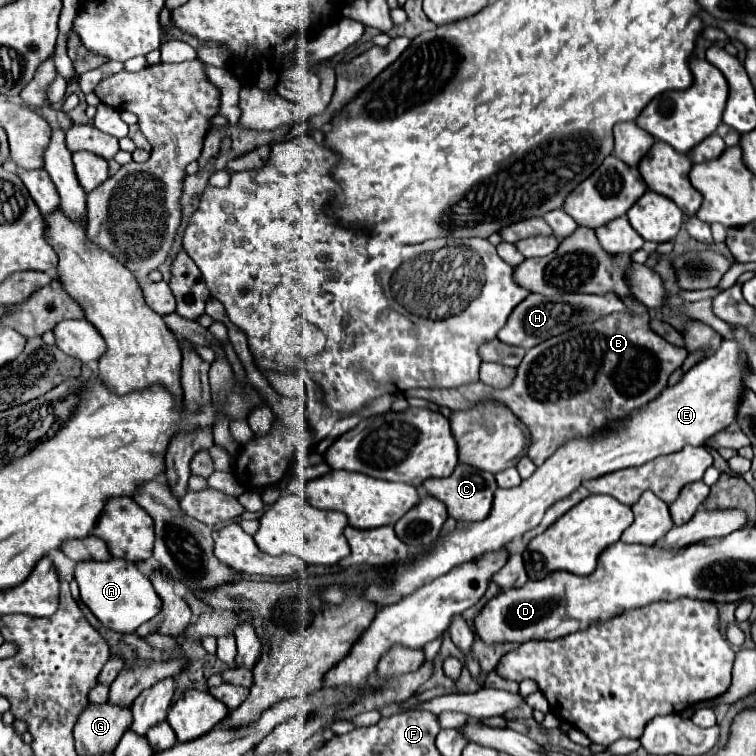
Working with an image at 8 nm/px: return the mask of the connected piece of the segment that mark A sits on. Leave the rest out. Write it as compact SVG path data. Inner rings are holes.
M111 557L109 561L81 561L75 565L75 581L81 589L81 601L109 629L117 633L135 633L135 629L161 611L161 599L147 575L131 561Z

